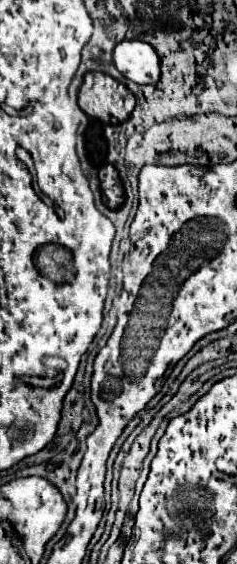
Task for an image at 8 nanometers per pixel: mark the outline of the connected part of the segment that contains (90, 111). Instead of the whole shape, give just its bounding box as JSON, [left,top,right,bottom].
[78,72,134,124]

